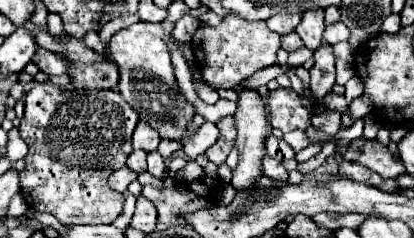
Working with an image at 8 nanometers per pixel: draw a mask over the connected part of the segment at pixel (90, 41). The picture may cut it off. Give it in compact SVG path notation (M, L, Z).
M88 31L88 35L82 37L82 43L84 43L86 47L90 47L92 51L96 51L96 53L104 53L104 51L106 51L106 47L102 45L102 41L100 41L100 37L98 37L96 31Z

